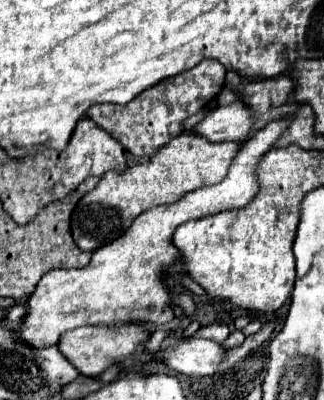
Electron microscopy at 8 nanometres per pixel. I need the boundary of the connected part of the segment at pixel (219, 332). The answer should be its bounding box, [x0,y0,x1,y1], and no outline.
[194,323,228,343]

